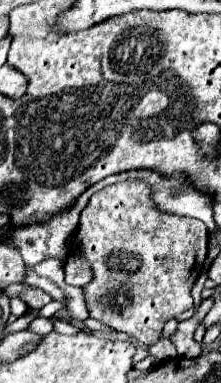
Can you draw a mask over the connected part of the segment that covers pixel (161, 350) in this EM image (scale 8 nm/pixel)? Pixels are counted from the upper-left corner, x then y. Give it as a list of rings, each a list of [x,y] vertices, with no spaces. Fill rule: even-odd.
[[[159,338],[157,342],[149,344],[147,350],[149,350],[149,354],[155,356],[157,360],[171,360],[171,358],[177,356],[177,350],[175,350],[175,346],[171,344],[169,338]]]

